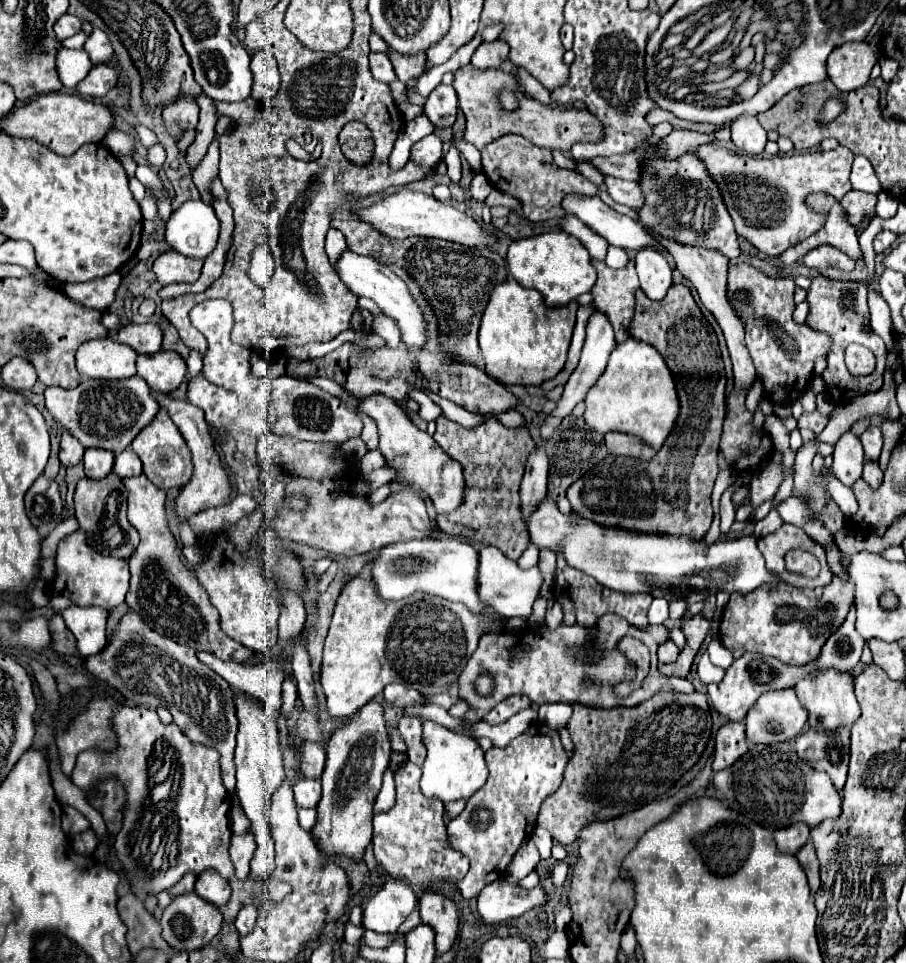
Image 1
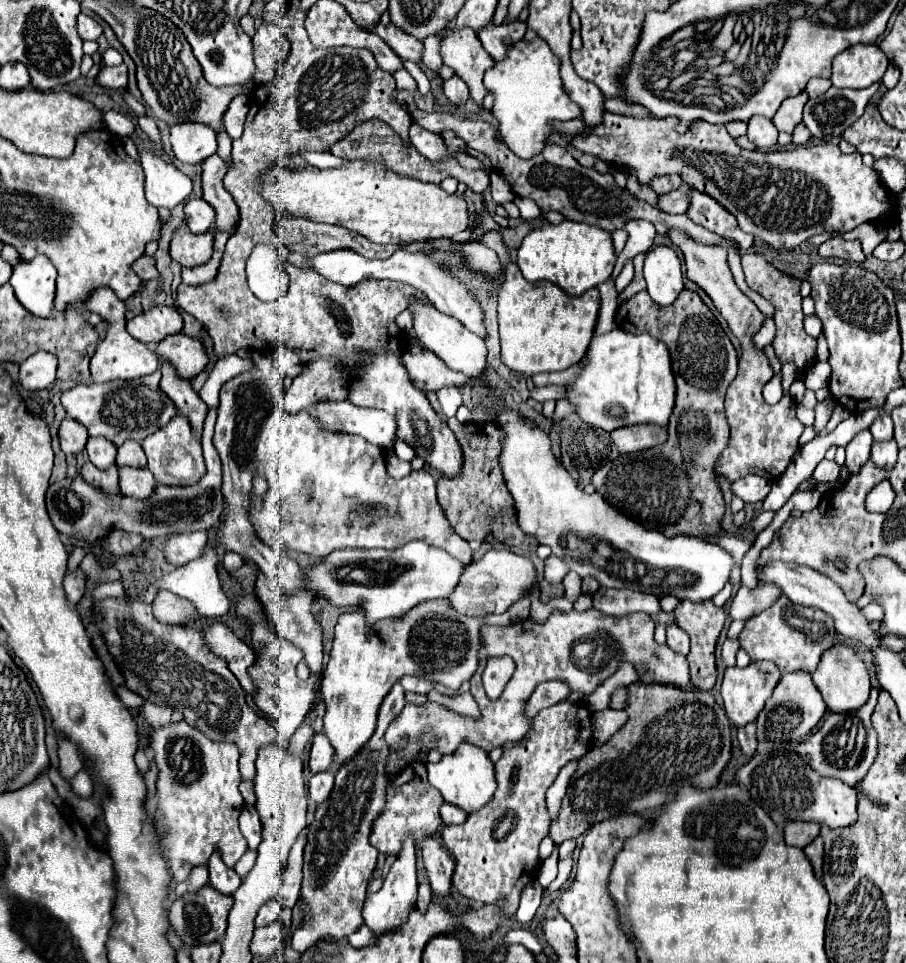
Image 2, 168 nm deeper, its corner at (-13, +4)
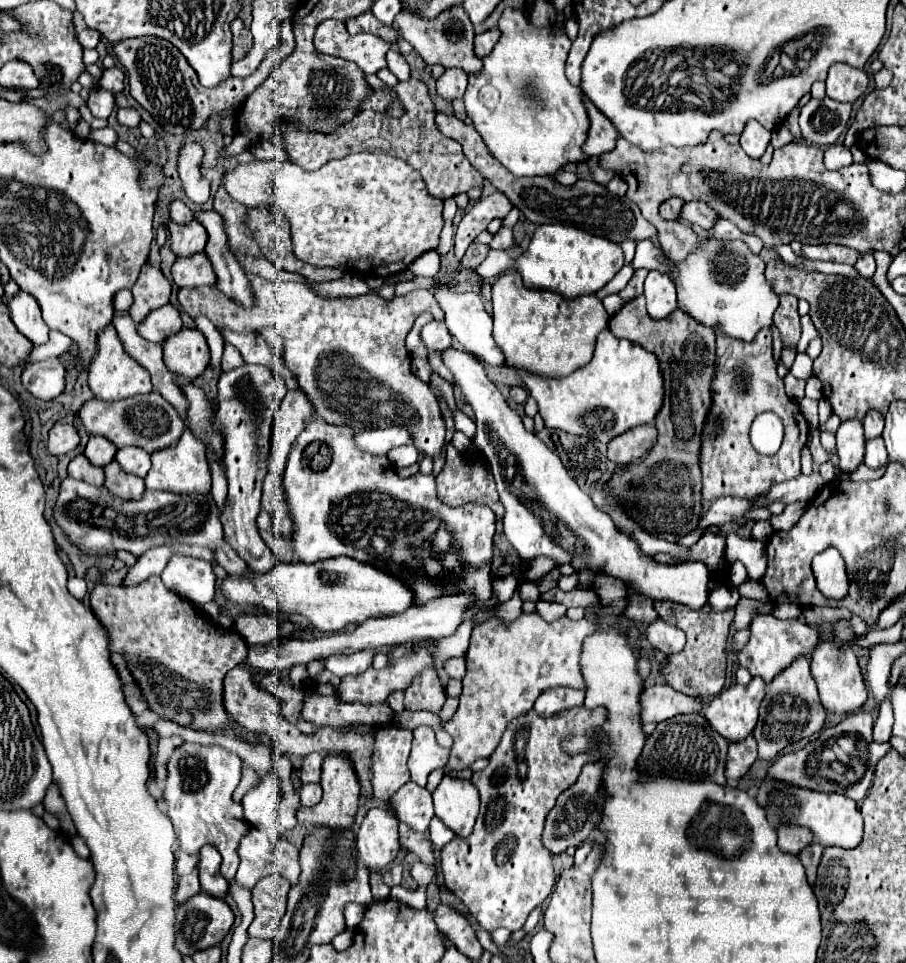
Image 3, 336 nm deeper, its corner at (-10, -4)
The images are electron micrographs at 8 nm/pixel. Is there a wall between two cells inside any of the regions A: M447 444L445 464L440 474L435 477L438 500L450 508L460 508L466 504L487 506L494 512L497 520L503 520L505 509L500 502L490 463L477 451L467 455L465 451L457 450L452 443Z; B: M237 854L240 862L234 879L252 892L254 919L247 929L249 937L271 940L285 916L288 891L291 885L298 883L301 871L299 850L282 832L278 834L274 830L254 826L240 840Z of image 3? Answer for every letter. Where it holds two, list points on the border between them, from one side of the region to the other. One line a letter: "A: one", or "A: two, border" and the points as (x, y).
A: one
B: two, border (291, 884), (279, 872), (274, 872), (262, 877), (252, 889)

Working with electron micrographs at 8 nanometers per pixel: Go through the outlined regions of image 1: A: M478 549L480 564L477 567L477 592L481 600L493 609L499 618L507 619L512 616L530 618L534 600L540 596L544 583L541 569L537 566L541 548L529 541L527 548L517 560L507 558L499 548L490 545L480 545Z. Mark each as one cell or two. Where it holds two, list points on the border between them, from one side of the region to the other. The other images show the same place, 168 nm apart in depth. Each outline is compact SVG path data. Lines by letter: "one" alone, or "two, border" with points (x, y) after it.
A: two, border (515, 560), (515, 563), (520, 568), (527, 569), (533, 565), (536, 566)

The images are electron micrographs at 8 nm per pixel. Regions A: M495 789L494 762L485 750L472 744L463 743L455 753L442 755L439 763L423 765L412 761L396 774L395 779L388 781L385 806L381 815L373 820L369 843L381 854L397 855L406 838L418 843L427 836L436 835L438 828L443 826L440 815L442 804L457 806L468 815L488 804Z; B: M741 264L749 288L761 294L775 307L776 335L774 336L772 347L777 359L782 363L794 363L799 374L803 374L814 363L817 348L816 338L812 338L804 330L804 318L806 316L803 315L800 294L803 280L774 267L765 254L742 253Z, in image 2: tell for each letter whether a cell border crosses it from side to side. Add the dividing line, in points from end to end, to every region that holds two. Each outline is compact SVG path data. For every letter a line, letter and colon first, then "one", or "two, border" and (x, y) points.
A: two, border (426, 765), (427, 780), (438, 791), (444, 802)
B: one

